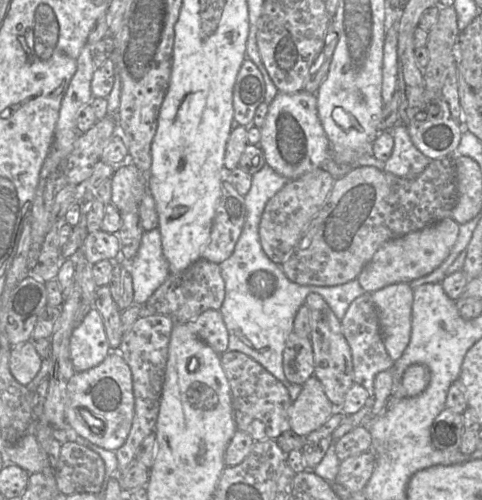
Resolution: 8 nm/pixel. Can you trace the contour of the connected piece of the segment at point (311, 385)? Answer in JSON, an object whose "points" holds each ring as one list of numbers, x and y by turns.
{"points":[[313,375,302,385,300,394,289,407,290,427,297,435,306,437,319,429,335,411,321,382]]}

